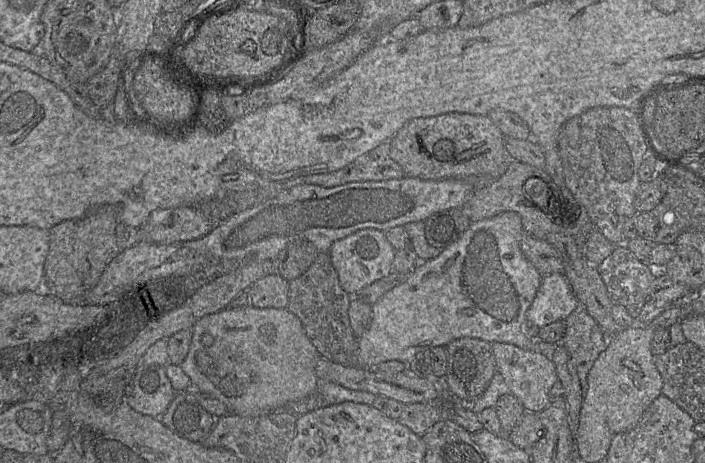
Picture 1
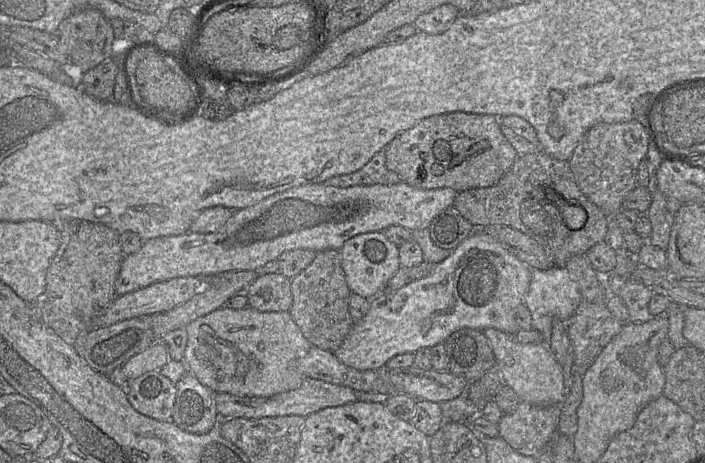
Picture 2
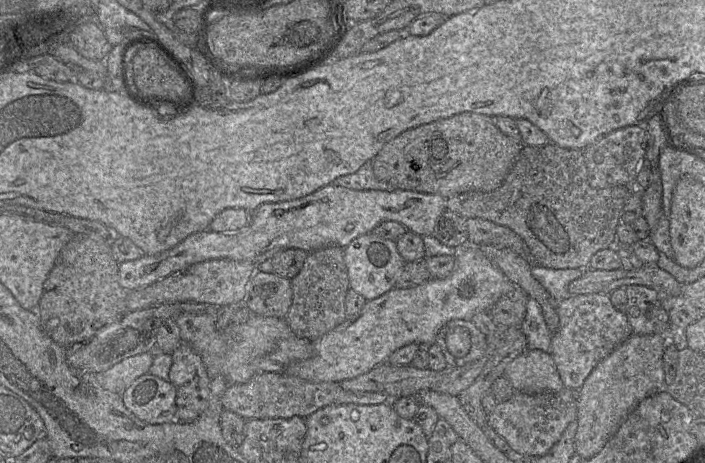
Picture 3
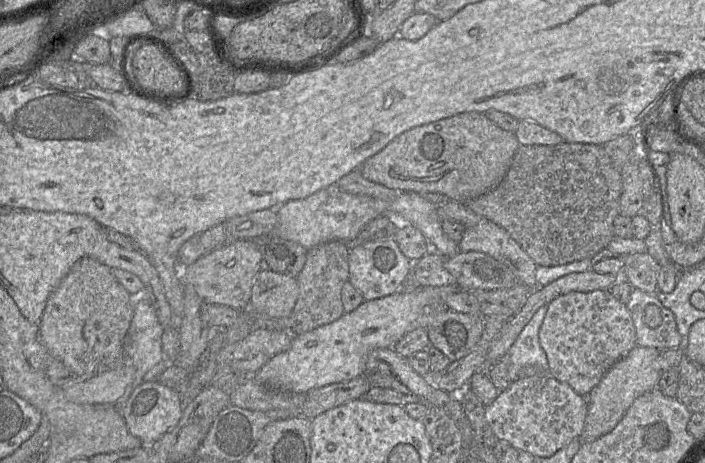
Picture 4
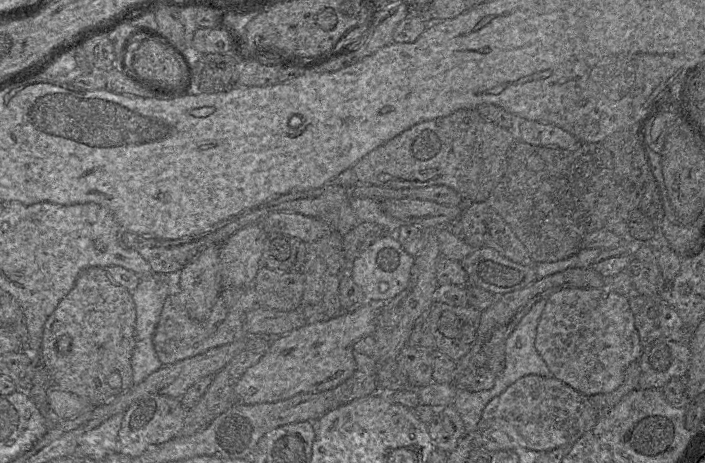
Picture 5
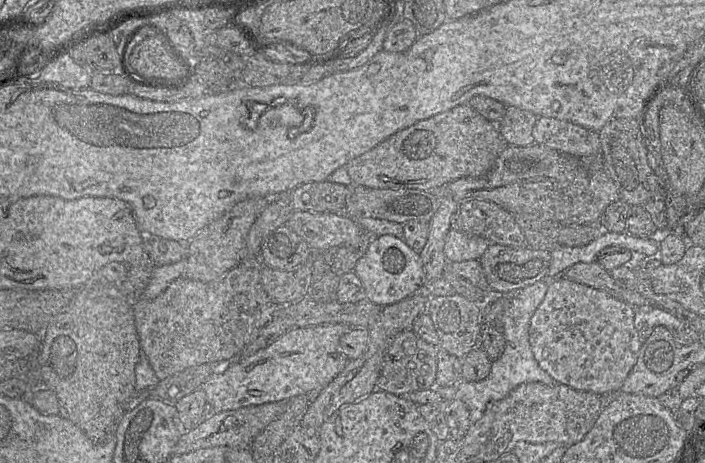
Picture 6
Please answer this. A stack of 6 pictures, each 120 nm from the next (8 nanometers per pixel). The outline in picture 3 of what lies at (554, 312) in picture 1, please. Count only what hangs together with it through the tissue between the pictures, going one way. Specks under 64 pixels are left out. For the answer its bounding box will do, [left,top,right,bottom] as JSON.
[519,265,584,353]

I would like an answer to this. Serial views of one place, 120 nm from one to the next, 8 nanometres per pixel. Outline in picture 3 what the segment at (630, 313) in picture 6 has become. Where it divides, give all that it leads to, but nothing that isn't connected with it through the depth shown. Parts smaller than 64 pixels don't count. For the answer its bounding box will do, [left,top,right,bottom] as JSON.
[550,293,633,391]

